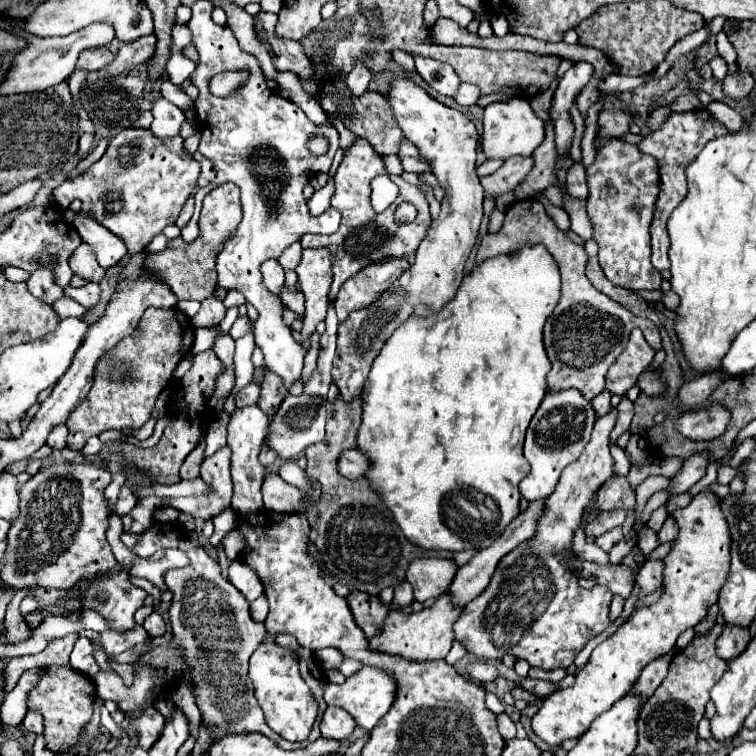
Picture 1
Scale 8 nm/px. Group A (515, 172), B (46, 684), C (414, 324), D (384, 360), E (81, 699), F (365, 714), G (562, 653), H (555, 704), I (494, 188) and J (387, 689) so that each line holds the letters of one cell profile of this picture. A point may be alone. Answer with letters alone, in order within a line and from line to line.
A I
B E
C D
F J
G
H

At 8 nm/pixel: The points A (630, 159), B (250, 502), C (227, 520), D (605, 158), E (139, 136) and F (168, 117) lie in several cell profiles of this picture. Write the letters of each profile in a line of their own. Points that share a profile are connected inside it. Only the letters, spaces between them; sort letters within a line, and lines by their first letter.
A D
B
C
E
F

